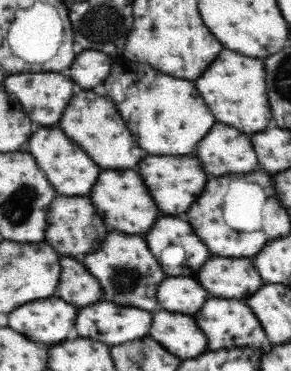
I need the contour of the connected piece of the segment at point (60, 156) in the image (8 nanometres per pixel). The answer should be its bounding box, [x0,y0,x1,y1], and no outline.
[29,129,101,195]

